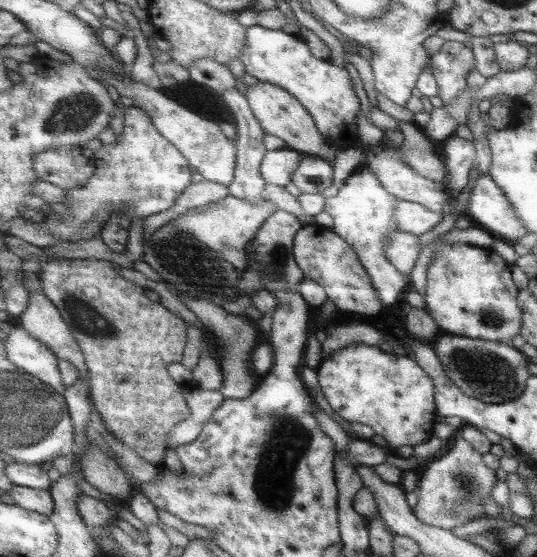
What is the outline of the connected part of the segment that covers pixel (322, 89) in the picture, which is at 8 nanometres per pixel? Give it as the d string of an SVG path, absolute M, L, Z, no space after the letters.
M256 24L248 27L246 36L248 37L246 37L240 59L246 74L254 76L257 80L270 82L289 90L310 111L317 122L318 129L325 138L329 138L332 145L342 147L358 145L360 142L360 134L358 134L360 100L354 90L354 82L352 82L350 74L343 67L335 66L330 60L318 60L310 52L310 46L303 38L299 35L288 34L282 29L272 30Z

